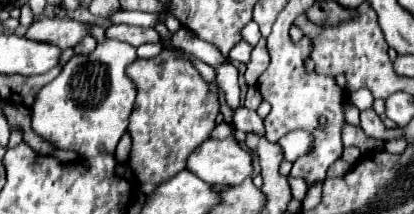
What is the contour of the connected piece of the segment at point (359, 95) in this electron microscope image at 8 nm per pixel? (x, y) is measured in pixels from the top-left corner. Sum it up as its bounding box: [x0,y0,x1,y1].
[352,88,374,110]

